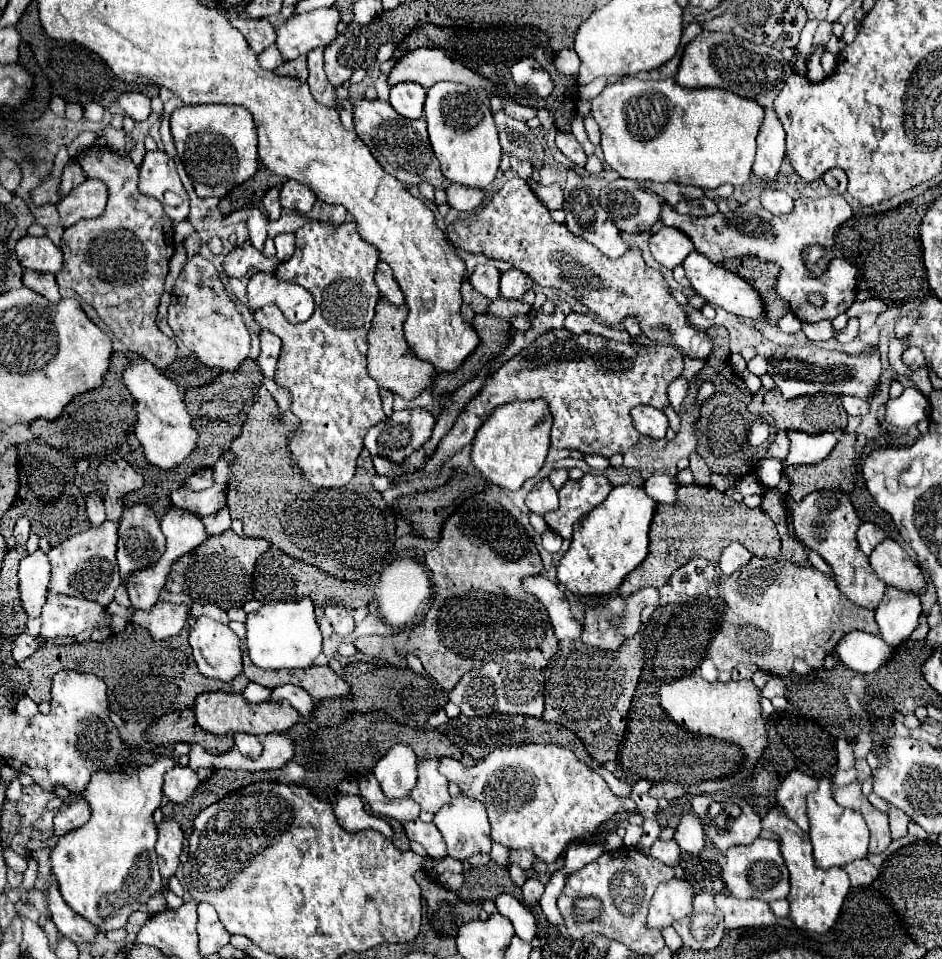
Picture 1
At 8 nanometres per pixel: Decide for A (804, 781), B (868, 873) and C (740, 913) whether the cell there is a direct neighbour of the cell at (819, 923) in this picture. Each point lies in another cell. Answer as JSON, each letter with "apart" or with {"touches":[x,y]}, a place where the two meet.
{"A":{"touches":[791,819]},"B":{"touches":[847,875]},"C":{"touches":[793,922]}}

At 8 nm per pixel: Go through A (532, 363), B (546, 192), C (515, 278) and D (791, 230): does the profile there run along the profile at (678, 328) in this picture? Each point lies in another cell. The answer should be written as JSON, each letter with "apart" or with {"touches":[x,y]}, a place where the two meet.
{"A":{"touches":[668,344]},"B":{"touches":[537,196]},"C":{"touches":[525,273]},"D":"apart"}

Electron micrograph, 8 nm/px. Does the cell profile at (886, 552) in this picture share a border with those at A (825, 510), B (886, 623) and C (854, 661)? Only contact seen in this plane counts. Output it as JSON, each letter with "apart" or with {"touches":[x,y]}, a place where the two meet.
{"A":{"touches":[875,572]},"B":{"touches":[903,590]},"C":"apart"}

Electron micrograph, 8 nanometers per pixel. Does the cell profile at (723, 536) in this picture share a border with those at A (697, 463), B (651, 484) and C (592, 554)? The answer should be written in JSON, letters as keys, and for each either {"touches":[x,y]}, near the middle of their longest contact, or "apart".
{"A":{"touches":[701,485]},"B":{"touches":[673,502]},"C":{"touches":[647,552]}}

